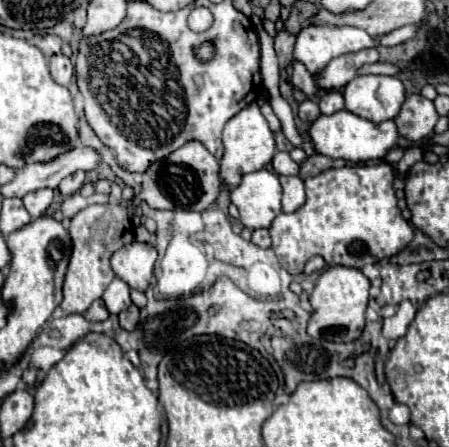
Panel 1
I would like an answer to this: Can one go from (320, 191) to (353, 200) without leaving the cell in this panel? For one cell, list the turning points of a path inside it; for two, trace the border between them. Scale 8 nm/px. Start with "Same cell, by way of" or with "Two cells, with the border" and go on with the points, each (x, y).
Same cell, by way of (336, 193)

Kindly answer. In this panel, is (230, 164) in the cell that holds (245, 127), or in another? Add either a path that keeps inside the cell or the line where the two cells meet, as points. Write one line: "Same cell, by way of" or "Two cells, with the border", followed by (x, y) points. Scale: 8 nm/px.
Same cell, by way of (243, 148)

